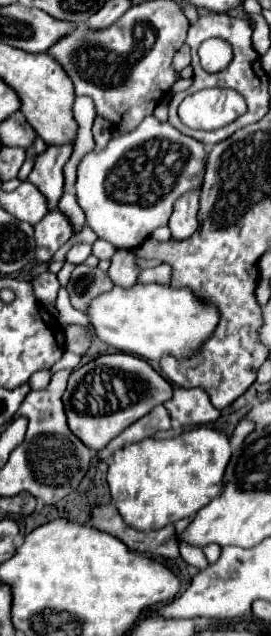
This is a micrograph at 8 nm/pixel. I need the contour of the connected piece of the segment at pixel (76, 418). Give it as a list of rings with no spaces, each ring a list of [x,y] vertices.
[[[115,352],[103,354],[73,370],[63,394],[63,404],[71,432],[75,432],[91,450],[99,452],[129,424],[149,414],[155,406],[167,402],[171,394],[171,384],[155,372],[147,360],[135,354]]]

